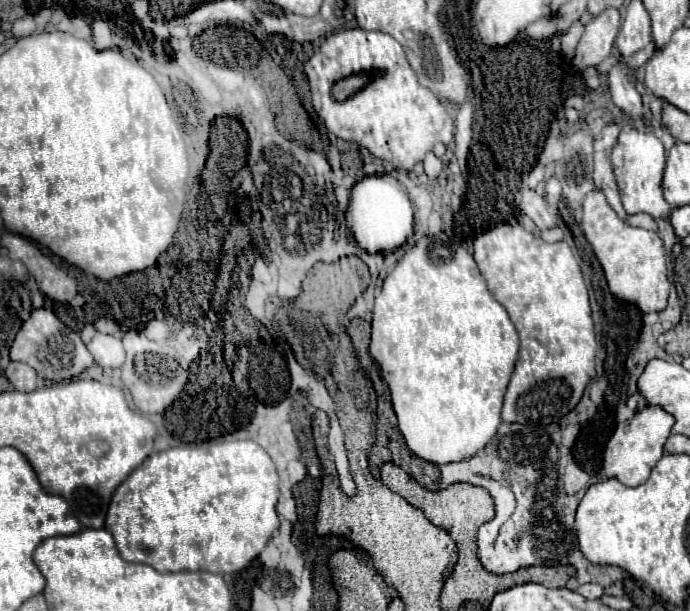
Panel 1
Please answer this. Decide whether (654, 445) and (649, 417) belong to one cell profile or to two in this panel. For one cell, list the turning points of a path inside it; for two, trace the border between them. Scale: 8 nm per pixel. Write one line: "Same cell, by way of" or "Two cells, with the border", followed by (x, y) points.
Same cell, by way of (653, 431)

